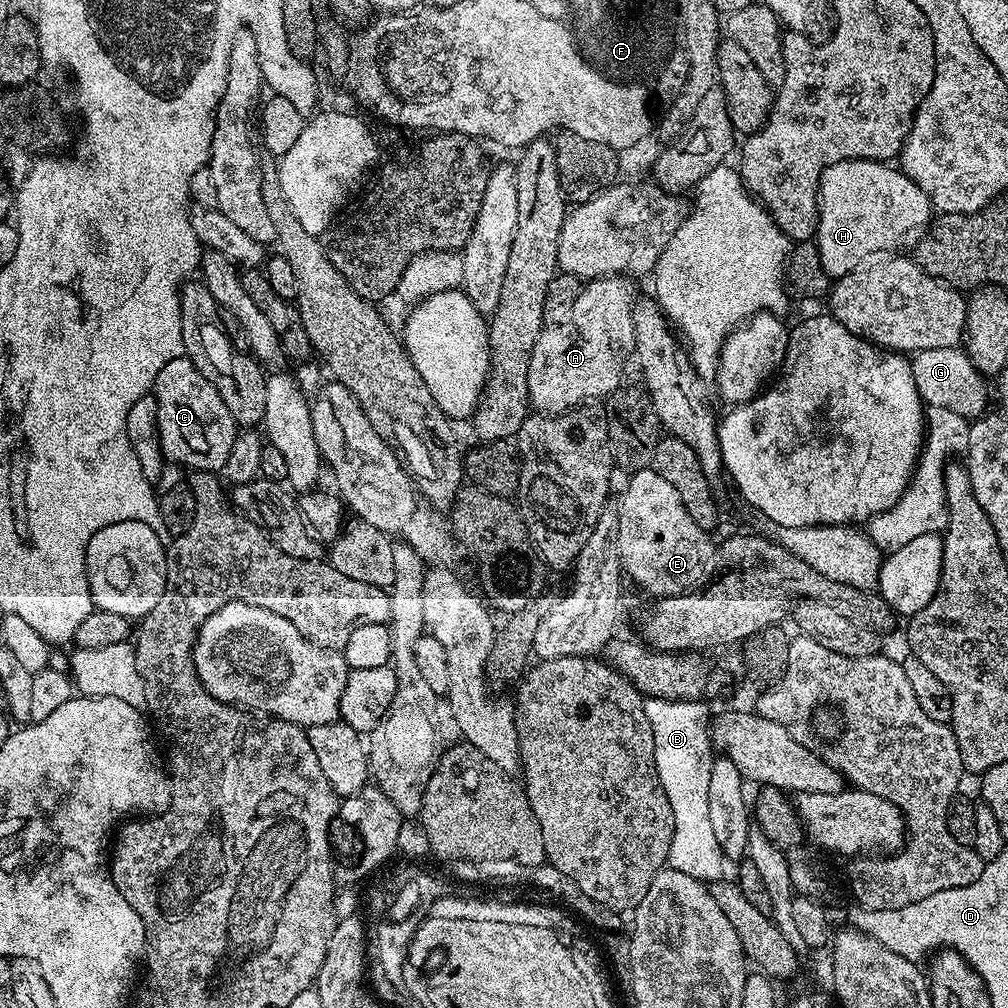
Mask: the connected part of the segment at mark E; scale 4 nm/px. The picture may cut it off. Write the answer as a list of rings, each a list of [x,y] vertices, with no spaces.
[[[651,466],[639,468],[627,478],[628,485],[616,508],[620,563],[627,579],[629,576],[638,587],[645,588],[652,598],[680,596],[701,587],[713,575],[717,563],[713,537],[686,514],[674,486]]]

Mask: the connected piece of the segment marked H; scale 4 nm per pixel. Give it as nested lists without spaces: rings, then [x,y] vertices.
[[[843,160],[827,168],[820,179],[818,222],[814,237],[816,249],[828,277],[847,276],[857,271],[867,261],[864,260],[867,256],[884,252],[887,248],[896,248],[907,236],[915,237],[923,233],[933,219],[931,200],[899,167],[883,160]]]

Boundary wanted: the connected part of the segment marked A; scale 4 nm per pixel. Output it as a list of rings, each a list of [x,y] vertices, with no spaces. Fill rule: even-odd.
[[[624,274],[589,279],[581,287],[578,302],[574,302],[568,317],[562,323],[549,324],[540,331],[538,342],[534,342],[534,350],[530,354],[528,375],[528,403],[537,413],[556,416],[560,412],[569,412],[579,404],[607,397],[609,392],[621,387],[620,356],[616,353],[615,344],[616,340],[628,345],[633,343],[632,308],[636,305],[638,293],[631,283],[635,284]]]

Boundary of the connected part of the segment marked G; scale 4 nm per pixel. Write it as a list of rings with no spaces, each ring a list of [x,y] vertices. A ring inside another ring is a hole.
[[[963,347],[942,350],[922,350],[910,356],[914,386],[928,408],[945,407],[967,418],[979,418],[989,411],[990,384],[986,377],[970,362]]]

